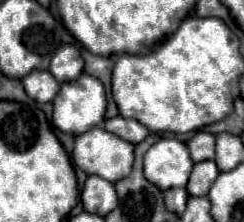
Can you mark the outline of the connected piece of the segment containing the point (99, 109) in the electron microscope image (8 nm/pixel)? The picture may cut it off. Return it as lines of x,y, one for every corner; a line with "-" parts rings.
82,74
78,80
62,84
52,104
52,124
60,132
78,136
104,122
106,92
98,78

